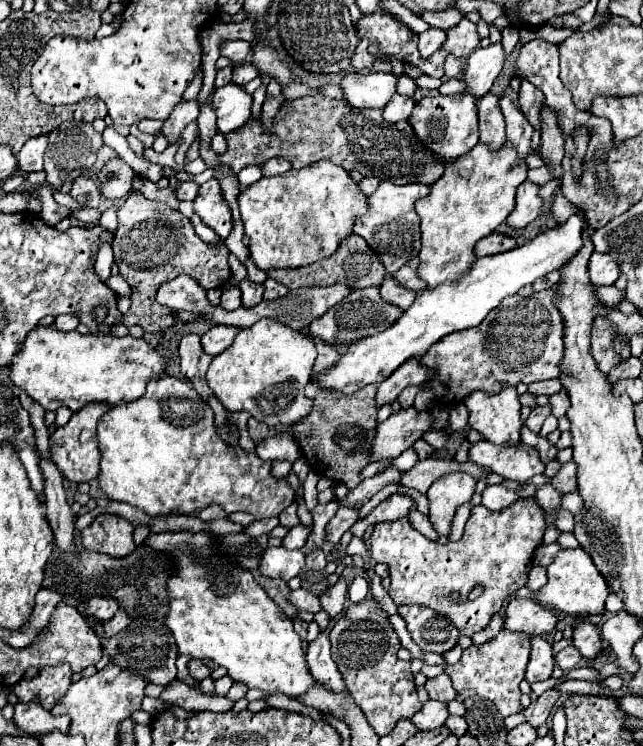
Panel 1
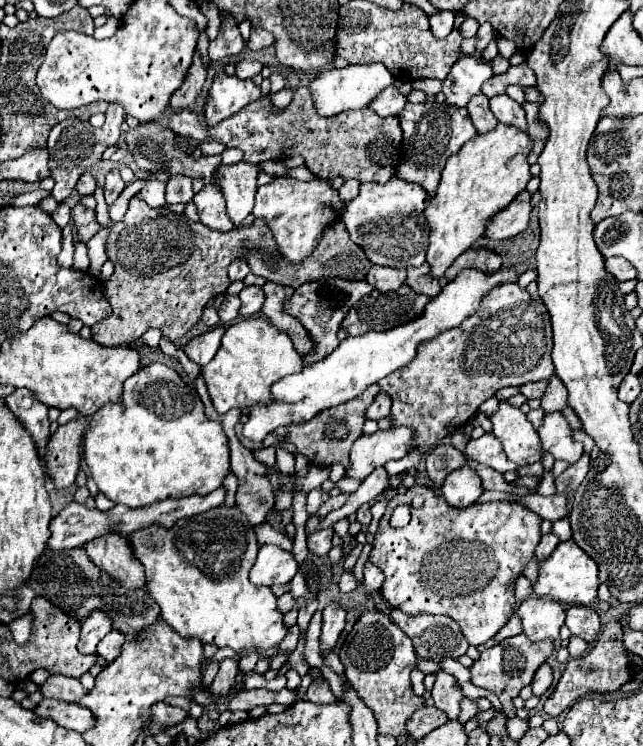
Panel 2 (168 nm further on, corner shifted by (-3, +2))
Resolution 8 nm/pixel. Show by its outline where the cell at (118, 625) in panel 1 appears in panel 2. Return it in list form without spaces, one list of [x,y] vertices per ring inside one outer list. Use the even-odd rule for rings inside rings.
[[[110,631],[100,643],[98,643],[98,655],[106,661],[112,663],[118,655],[120,655],[120,647],[126,643],[126,635],[122,635],[120,631]]]

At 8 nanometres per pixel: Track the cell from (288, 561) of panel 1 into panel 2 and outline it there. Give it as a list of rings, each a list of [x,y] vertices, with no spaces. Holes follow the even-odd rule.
[[[262,545],[258,559],[250,569],[250,581],[258,585],[282,585],[290,583],[298,571],[298,561],[290,551],[280,549],[278,545]]]

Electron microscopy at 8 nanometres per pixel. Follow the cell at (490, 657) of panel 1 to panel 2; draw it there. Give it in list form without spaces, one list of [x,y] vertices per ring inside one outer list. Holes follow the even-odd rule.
[[[522,633],[516,635],[516,637],[508,637],[502,643],[480,653],[480,657],[470,667],[470,681],[476,687],[482,687],[482,689],[494,693],[500,699],[504,713],[508,717],[516,717],[516,707],[514,707],[512,699],[518,697],[520,689],[526,687],[532,681],[536,669],[548,659],[550,653],[552,653],[552,641],[550,639],[534,643]]]

